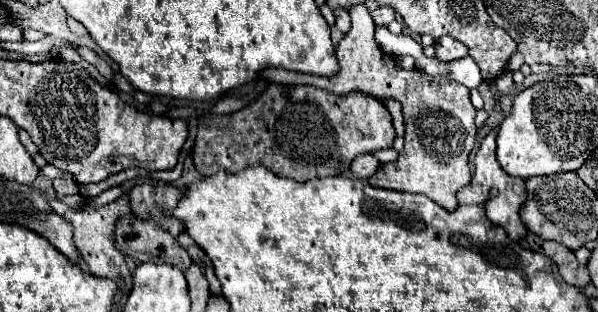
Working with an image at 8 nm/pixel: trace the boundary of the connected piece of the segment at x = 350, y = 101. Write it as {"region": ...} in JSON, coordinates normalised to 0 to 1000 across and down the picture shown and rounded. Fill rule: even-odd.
{"region":[[[453,266],[423,330],[406,343],[403,356],[390,356],[383,369],[339,369],[333,381],[329,407],[329,446],[323,465],[323,522],[336,561],[356,561],[370,542],[400,554],[416,529],[443,529],[467,567],[493,574],[500,587],[510,587],[517,574],[530,567],[550,567],[550,561],[574,561],[584,548],[587,516],[597,497],[607,490],[627,490],[634,478],[651,478],[661,452],[664,426],[657,413],[654,369],[647,343],[617,304],[607,298],[587,298],[564,311],[550,292],[530,285],[530,279],[483,279],[480,298],[473,298],[473,279]]]}

